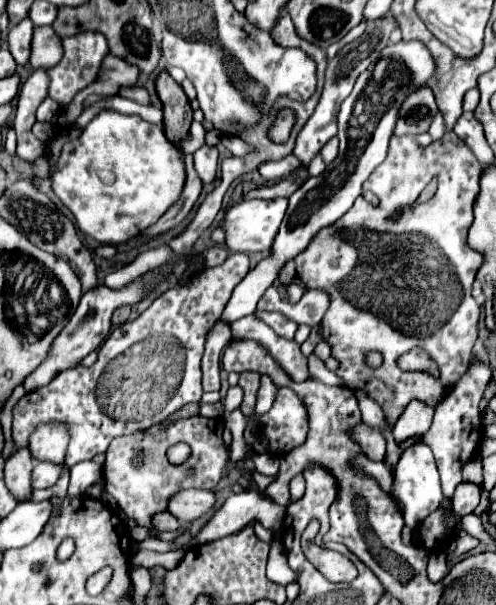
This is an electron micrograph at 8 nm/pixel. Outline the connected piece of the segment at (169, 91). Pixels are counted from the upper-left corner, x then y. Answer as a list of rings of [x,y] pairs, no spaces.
[[[161,70],[159,76],[155,78],[155,90],[159,100],[163,102],[163,112],[165,112],[163,122],[167,138],[171,142],[185,138],[193,120],[193,110],[181,84],[177,84],[167,70]]]

